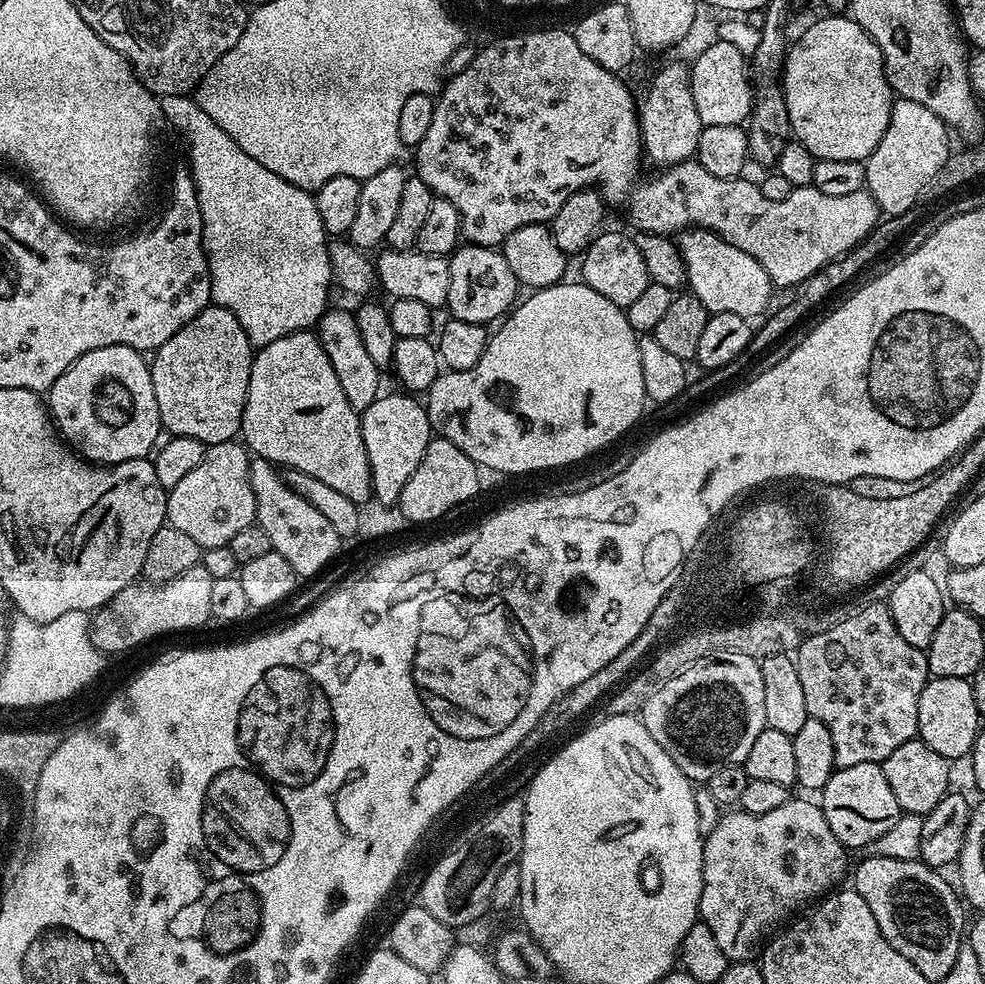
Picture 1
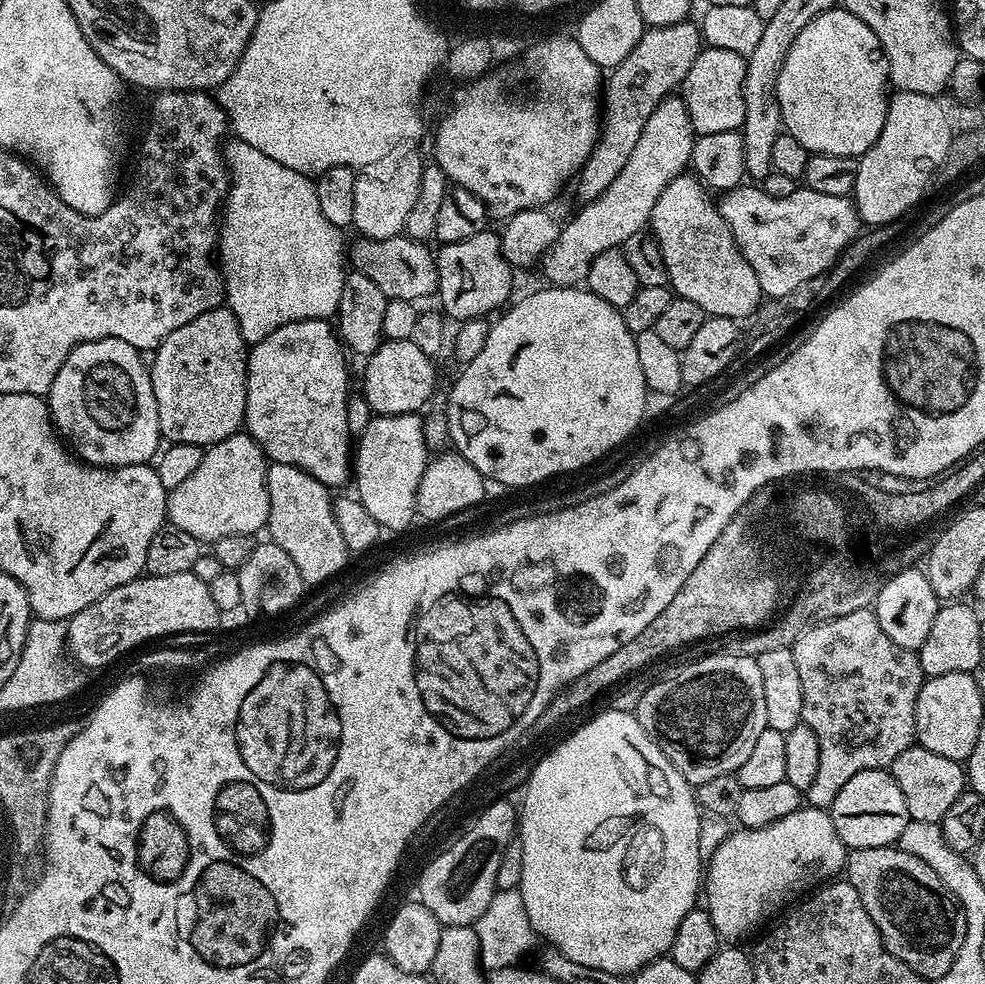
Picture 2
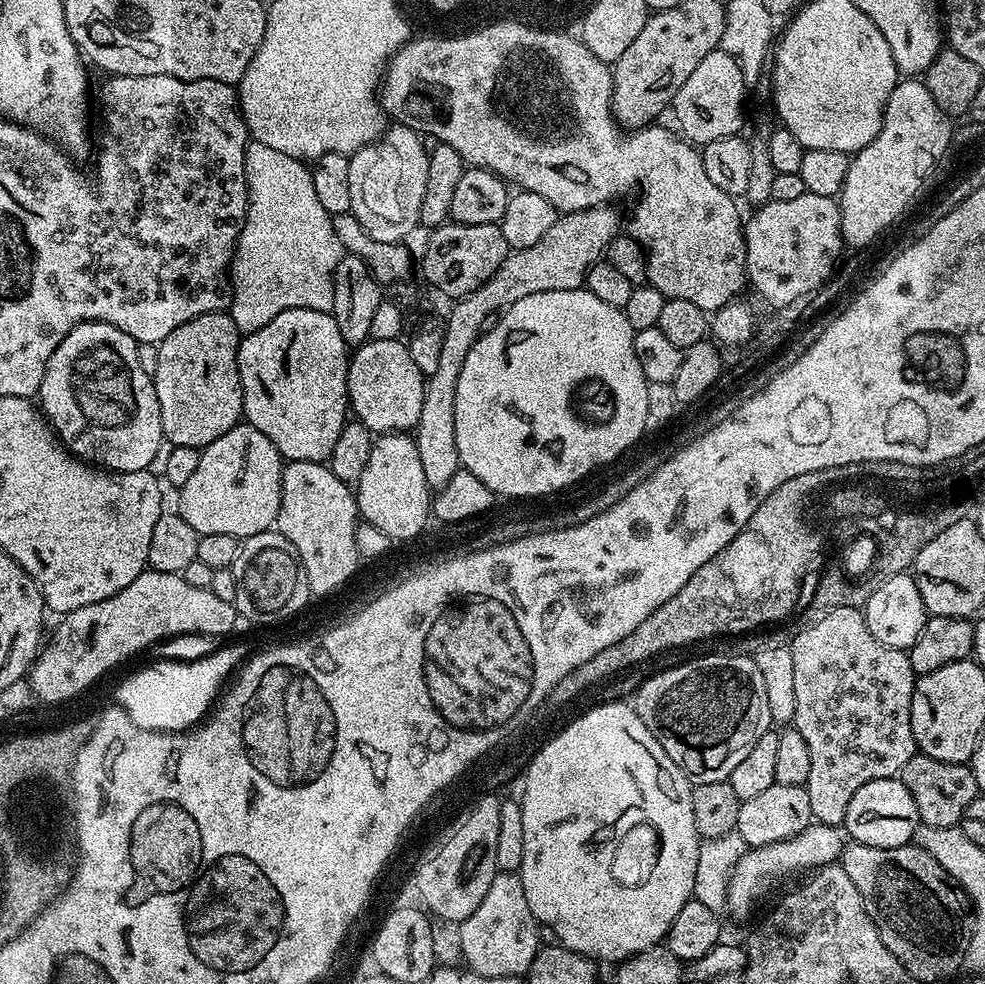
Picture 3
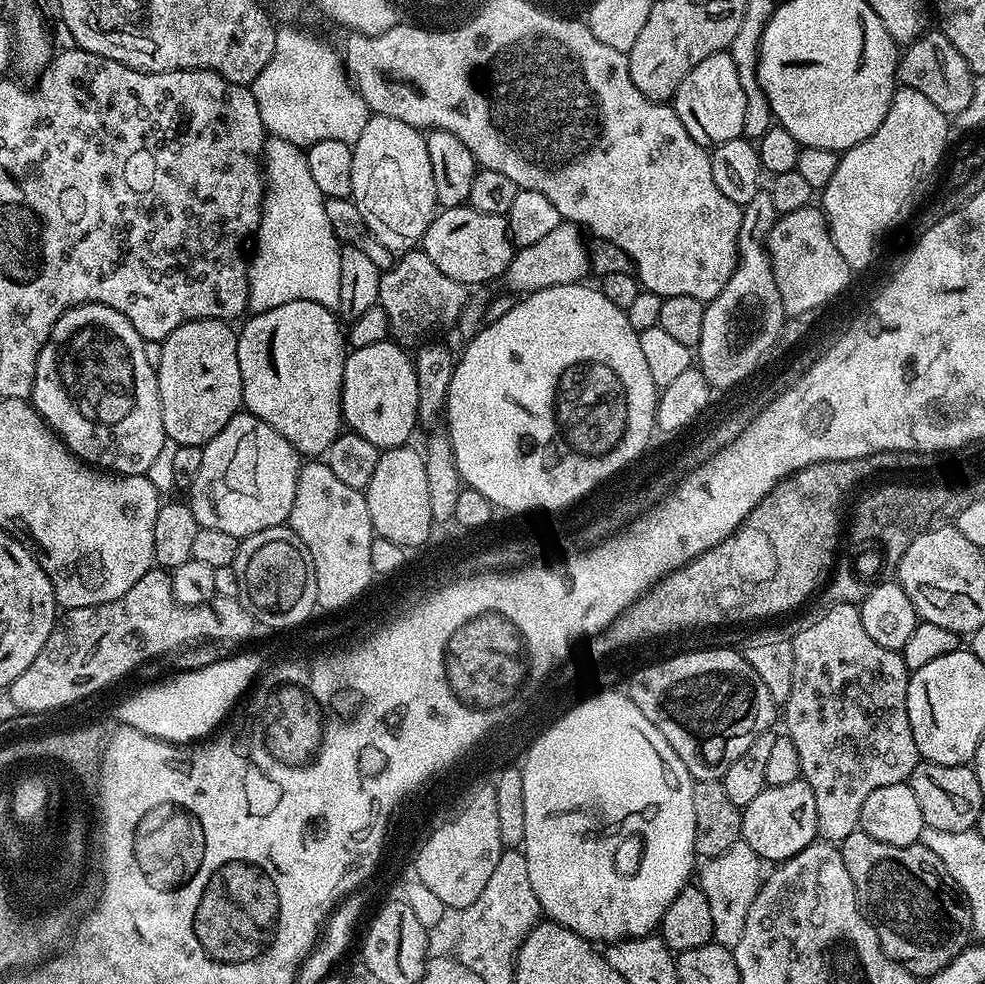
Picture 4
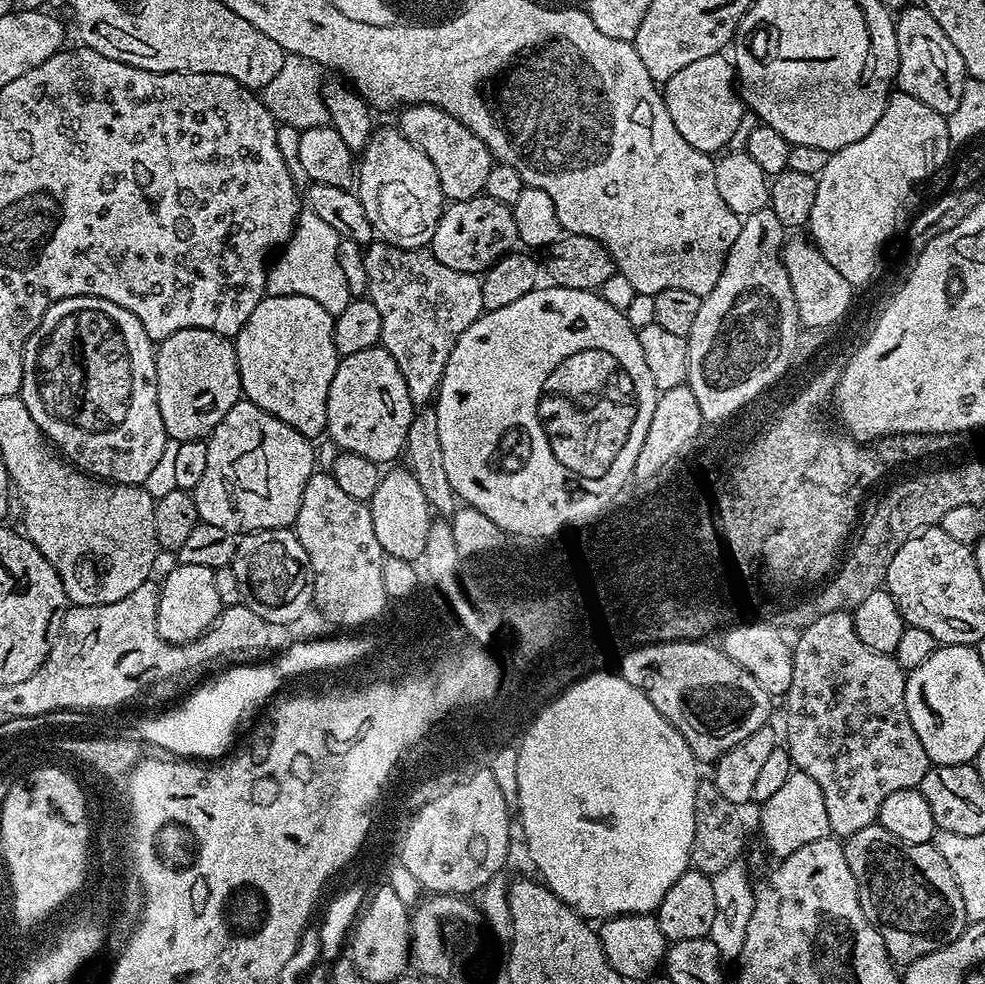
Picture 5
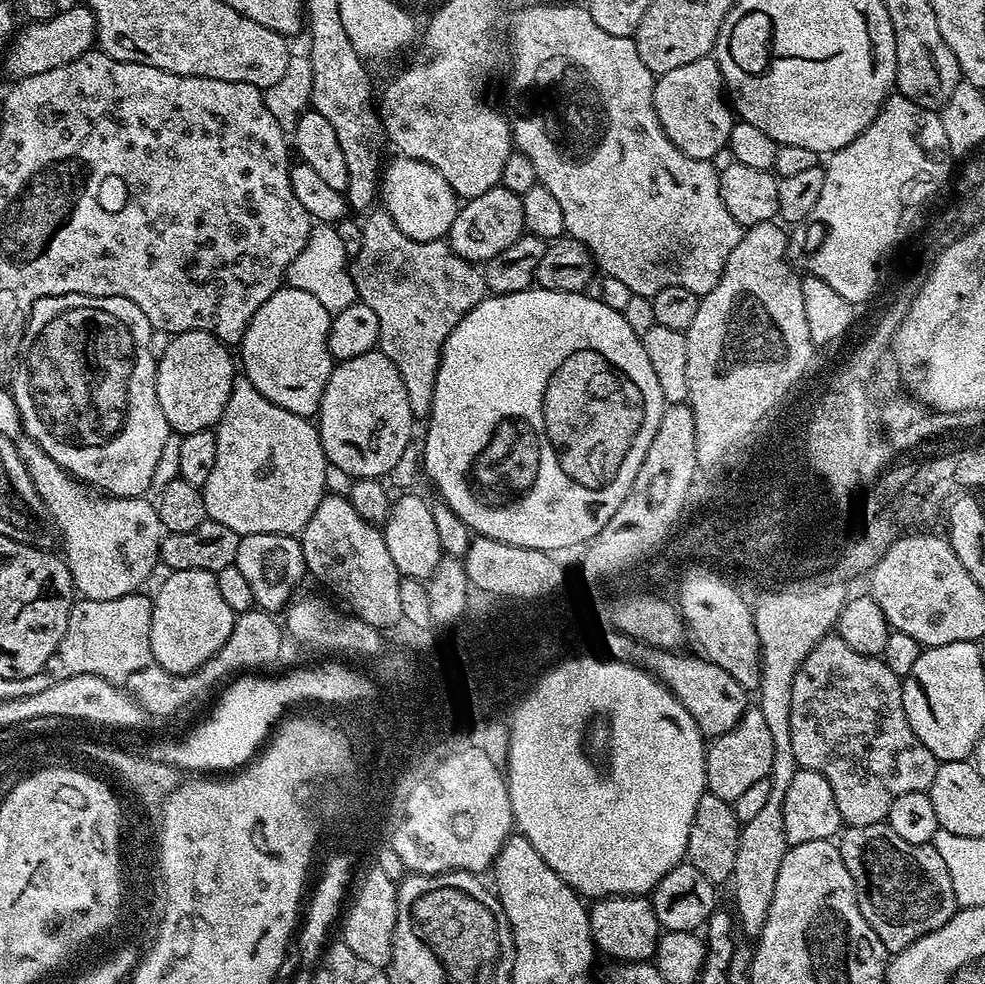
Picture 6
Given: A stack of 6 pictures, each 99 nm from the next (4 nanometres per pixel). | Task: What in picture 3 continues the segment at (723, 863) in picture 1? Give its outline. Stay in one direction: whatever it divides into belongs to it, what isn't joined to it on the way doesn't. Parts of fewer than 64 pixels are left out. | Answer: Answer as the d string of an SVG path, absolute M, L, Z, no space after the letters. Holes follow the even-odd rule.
M813 822L806 830L802 830L802 834L794 834L794 838L786 838L770 846L748 848L729 874L727 911L732 911L736 916L750 915L752 907L779 880L784 880L787 876L796 876L799 872L807 873L809 870L825 868L828 864L837 863L840 853L844 851L845 843L845 837L839 827Z

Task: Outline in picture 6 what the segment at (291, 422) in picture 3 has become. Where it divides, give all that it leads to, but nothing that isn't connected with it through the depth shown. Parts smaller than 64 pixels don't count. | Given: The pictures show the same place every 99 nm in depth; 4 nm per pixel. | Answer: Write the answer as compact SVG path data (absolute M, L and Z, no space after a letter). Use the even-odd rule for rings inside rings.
M281 286L280 289L250 318L246 334L238 345L238 364L242 374L262 394L270 398L274 406L290 410L309 418L315 417L320 410L322 394L330 378L334 361L328 349L328 331L332 316L306 290Z

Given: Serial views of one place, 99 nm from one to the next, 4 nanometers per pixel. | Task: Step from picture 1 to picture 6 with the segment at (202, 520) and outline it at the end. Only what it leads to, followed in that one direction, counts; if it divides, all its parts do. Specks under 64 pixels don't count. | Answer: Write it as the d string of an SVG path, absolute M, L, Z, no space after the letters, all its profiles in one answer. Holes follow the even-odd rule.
M243 374L232 381L230 398L214 429L218 454L214 470L203 486L207 519L230 526L239 536L303 532L310 514L326 495L324 483L329 464L322 450L320 429L309 417L290 414L262 398Z

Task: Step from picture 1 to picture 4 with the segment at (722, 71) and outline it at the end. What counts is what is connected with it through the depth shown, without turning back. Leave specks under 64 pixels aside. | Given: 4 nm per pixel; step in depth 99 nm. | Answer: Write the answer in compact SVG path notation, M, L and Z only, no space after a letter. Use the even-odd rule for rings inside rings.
M728 50L702 58L702 62L698 62L698 66L682 78L674 97L674 107L682 126L686 126L686 134L690 134L694 142L705 146L743 137L745 105L746 97L738 80L738 70Z

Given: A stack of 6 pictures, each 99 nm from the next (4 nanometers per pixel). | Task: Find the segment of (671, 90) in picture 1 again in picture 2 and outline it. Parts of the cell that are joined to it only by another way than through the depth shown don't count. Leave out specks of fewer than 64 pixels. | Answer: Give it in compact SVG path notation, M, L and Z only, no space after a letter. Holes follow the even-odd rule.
M673 94L658 102L654 114L650 114L642 128L642 138L638 138L626 166L622 166L622 174L598 198L579 207L574 216L563 221L558 238L538 265L548 279L545 281L558 288L583 285L588 279L590 262L598 254L619 249L626 238L641 235L649 227L662 190L676 176L685 175L691 165L696 137L683 95Z

